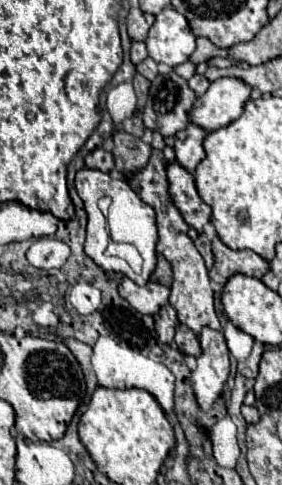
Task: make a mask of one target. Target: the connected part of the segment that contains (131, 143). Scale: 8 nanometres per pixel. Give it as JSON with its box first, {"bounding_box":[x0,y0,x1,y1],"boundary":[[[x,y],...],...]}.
{"bounding_box":[114,131,152,175],"boundary":[[[124,131],[114,133],[114,161],[116,161],[116,171],[122,175],[128,175],[128,171],[136,171],[136,167],[144,167],[148,163],[152,147],[144,143],[140,137],[134,137]]]}

